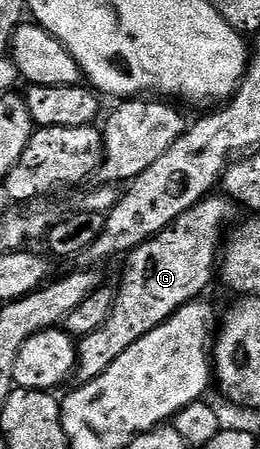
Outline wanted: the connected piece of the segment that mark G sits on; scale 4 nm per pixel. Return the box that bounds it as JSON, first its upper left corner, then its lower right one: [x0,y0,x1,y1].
[77,196,237,383]

